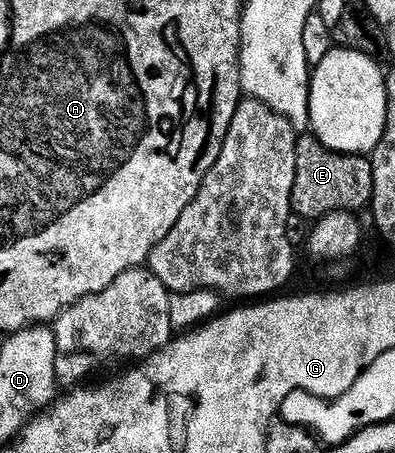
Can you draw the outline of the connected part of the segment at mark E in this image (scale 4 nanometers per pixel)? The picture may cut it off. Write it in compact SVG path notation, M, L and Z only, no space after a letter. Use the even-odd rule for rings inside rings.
M305 133L297 141L297 172L293 186L293 211L316 221L334 209L363 208L373 198L370 160L364 155L343 155L327 149L316 135ZM306 134L306 135L305 135Z

